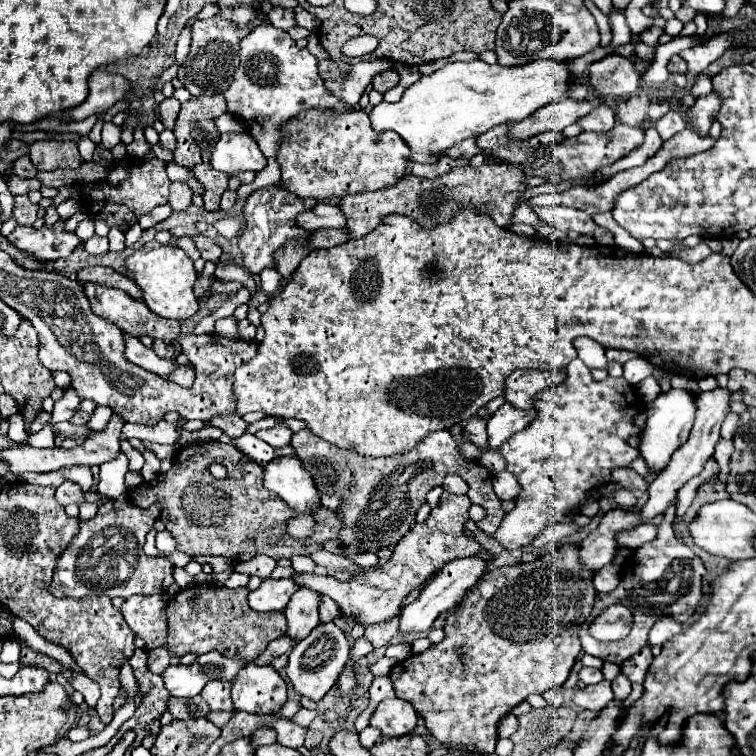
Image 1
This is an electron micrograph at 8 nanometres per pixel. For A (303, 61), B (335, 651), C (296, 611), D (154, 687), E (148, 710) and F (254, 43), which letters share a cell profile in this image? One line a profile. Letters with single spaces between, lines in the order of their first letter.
A F
B
C
D E

